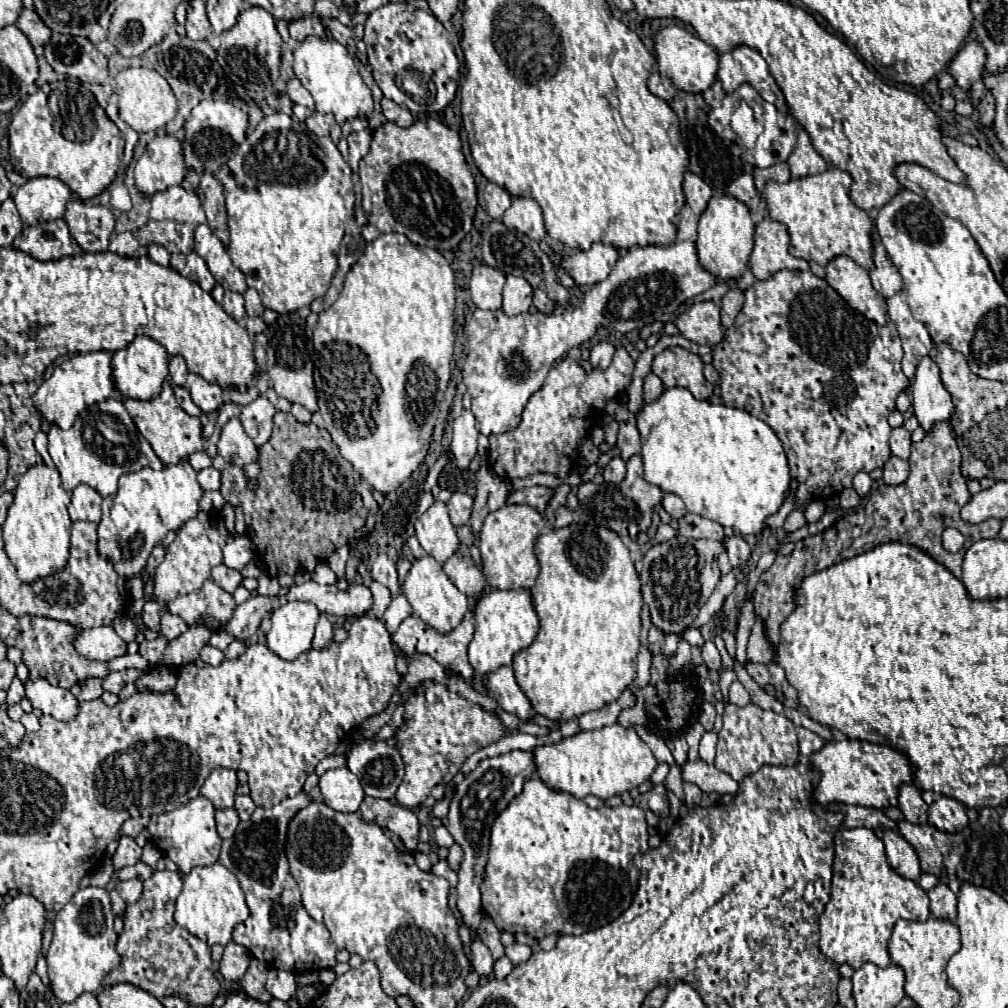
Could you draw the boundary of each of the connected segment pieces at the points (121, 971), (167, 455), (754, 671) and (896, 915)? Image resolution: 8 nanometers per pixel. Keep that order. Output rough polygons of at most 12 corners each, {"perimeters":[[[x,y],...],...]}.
{"perimeters":[[[156,871],[126,907],[102,985],[210,1005],[208,943],[172,917],[182,877]],[[164,383],[156,399],[122,397],[160,461],[204,449],[202,423]],[[748,661],[746,671],[760,687],[770,683],[766,665]],[[842,829],[820,951],[890,965],[898,919],[928,895],[890,869],[872,829]]]}

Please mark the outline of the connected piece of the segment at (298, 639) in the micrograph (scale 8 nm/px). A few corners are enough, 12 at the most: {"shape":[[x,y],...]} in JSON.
{"shape":[[288,601],[272,613],[266,645],[292,661],[310,651],[318,607]]}

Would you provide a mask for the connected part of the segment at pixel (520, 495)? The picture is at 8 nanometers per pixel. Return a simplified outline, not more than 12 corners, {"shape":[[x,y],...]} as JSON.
{"shape":[[548,487],[512,491],[506,503],[544,511],[552,497]]}

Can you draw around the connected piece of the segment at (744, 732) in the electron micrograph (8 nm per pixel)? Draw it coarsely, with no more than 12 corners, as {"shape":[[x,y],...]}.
{"shape":[[748,703],[724,709],[714,765],[742,781],[794,767],[794,723]]}

